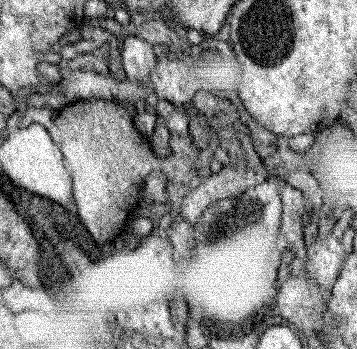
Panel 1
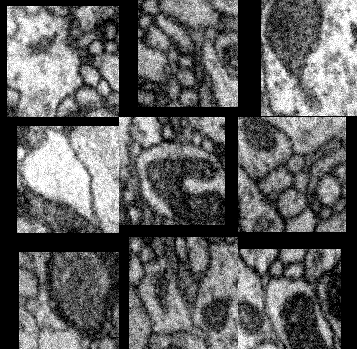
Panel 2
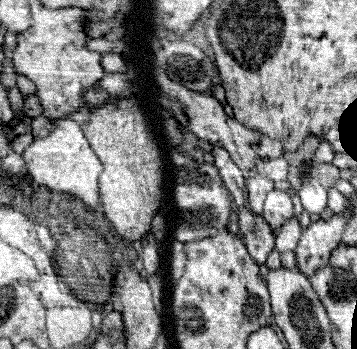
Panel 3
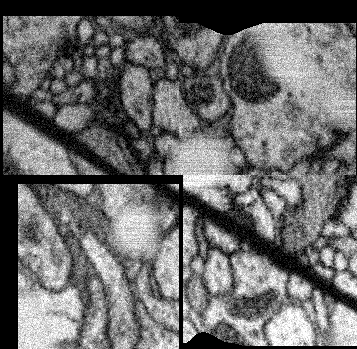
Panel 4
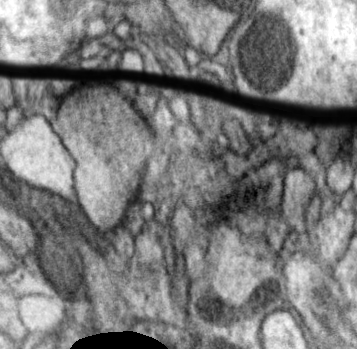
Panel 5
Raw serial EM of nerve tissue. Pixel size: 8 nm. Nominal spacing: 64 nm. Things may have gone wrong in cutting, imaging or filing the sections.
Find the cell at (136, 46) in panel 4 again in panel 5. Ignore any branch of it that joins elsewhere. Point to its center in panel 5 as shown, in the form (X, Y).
(171, 58)

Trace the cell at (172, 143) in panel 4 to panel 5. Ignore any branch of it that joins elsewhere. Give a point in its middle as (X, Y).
(180, 108)

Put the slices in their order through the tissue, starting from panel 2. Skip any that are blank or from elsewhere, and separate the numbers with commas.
2, 3, 5, 1, 4

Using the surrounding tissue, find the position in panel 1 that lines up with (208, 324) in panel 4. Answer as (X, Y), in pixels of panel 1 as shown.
(192, 348)

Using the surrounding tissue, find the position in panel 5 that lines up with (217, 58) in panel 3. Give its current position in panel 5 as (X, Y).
(237, 79)

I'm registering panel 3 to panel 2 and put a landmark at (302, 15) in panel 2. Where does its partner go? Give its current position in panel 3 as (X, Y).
(262, 18)

